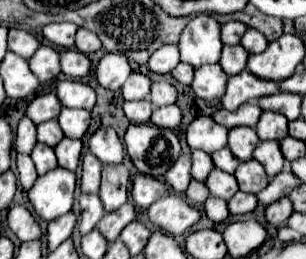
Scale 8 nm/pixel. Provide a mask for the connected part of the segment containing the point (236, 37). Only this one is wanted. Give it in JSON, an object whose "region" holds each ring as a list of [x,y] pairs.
{"region":[[[228,22],[228,24],[224,24],[224,26],[222,26],[222,32],[220,32],[222,44],[224,44],[224,46],[238,44],[244,32],[246,32],[246,26],[244,26],[242,22]]]}

